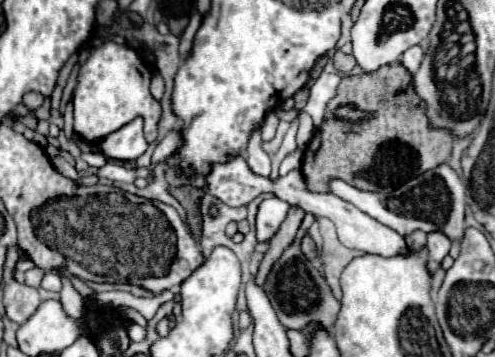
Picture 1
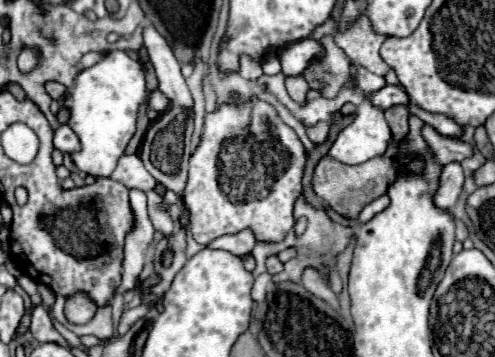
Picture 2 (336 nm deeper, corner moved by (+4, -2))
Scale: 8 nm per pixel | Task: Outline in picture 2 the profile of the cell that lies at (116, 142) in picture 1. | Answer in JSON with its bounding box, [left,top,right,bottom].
[54,124,80,152]

